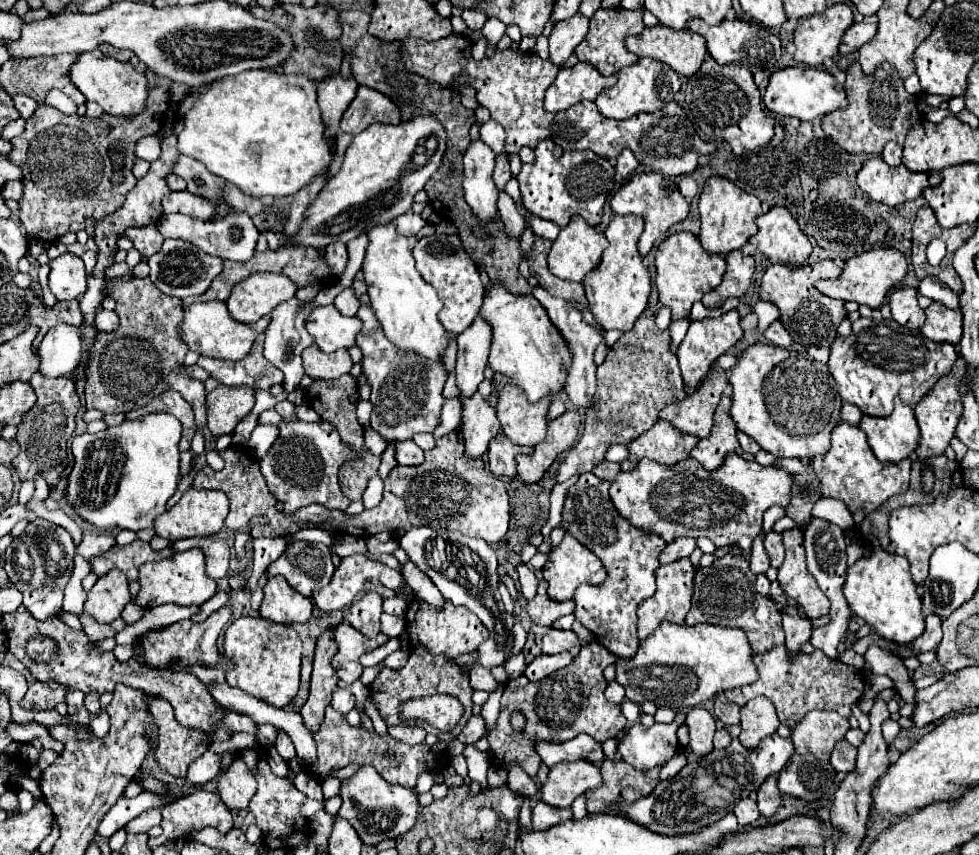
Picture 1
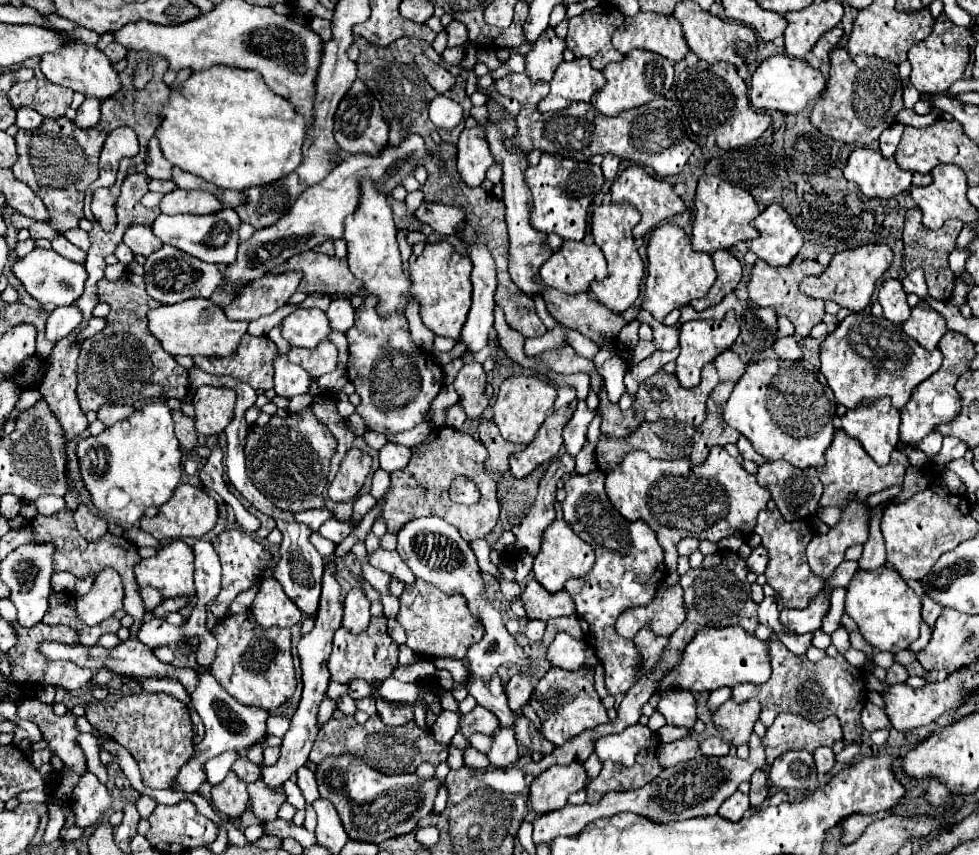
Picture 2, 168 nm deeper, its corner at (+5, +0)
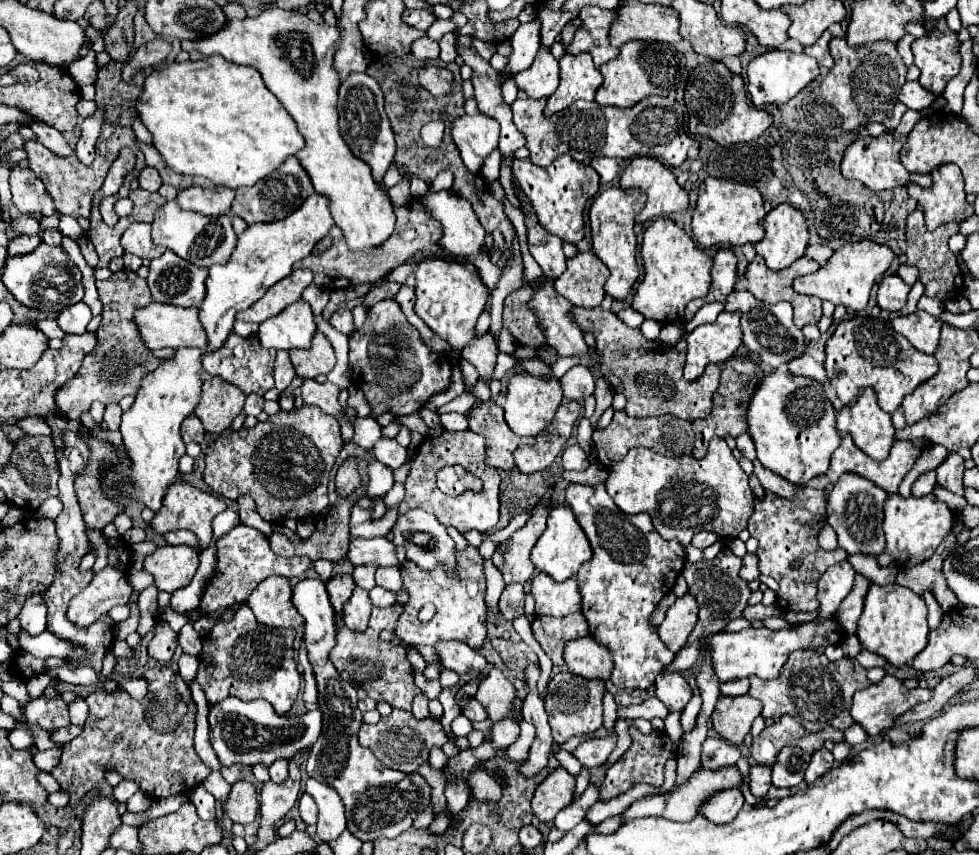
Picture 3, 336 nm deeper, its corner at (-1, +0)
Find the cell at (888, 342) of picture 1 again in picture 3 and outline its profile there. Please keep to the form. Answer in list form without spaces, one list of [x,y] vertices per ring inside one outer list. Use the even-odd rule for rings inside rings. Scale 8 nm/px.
[[[856,316],[852,320],[842,320],[826,342],[824,368],[844,404],[854,404],[858,394],[870,386],[874,388],[882,410],[892,414],[906,394],[914,392],[922,382],[938,372],[938,362],[934,356],[918,352],[904,336],[894,332],[884,318]]]

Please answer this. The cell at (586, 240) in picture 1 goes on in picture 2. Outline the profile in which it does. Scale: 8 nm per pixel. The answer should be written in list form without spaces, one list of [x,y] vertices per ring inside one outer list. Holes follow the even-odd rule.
[[[564,240],[560,250],[540,266],[540,278],[562,292],[586,292],[594,280],[606,276],[606,260],[596,244]]]

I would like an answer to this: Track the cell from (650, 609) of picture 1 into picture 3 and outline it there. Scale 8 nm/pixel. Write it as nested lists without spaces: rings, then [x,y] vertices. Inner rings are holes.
[[[684,594],[680,596],[670,610],[666,612],[664,622],[660,624],[660,640],[672,650],[678,652],[684,644],[686,638],[690,636],[690,632],[696,626],[696,618],[698,618],[698,604],[696,598],[692,594]]]

